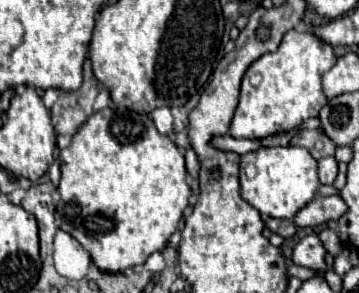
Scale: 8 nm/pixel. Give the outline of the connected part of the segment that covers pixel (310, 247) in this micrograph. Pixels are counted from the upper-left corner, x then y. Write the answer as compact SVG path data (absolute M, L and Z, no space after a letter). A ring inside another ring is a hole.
M306 235L298 241L298 245L294 247L294 253L292 253L292 261L296 265L302 265L302 267L308 267L308 269L326 269L326 263L324 263L324 255L326 255L326 249L324 245L320 243L320 239L316 235Z

